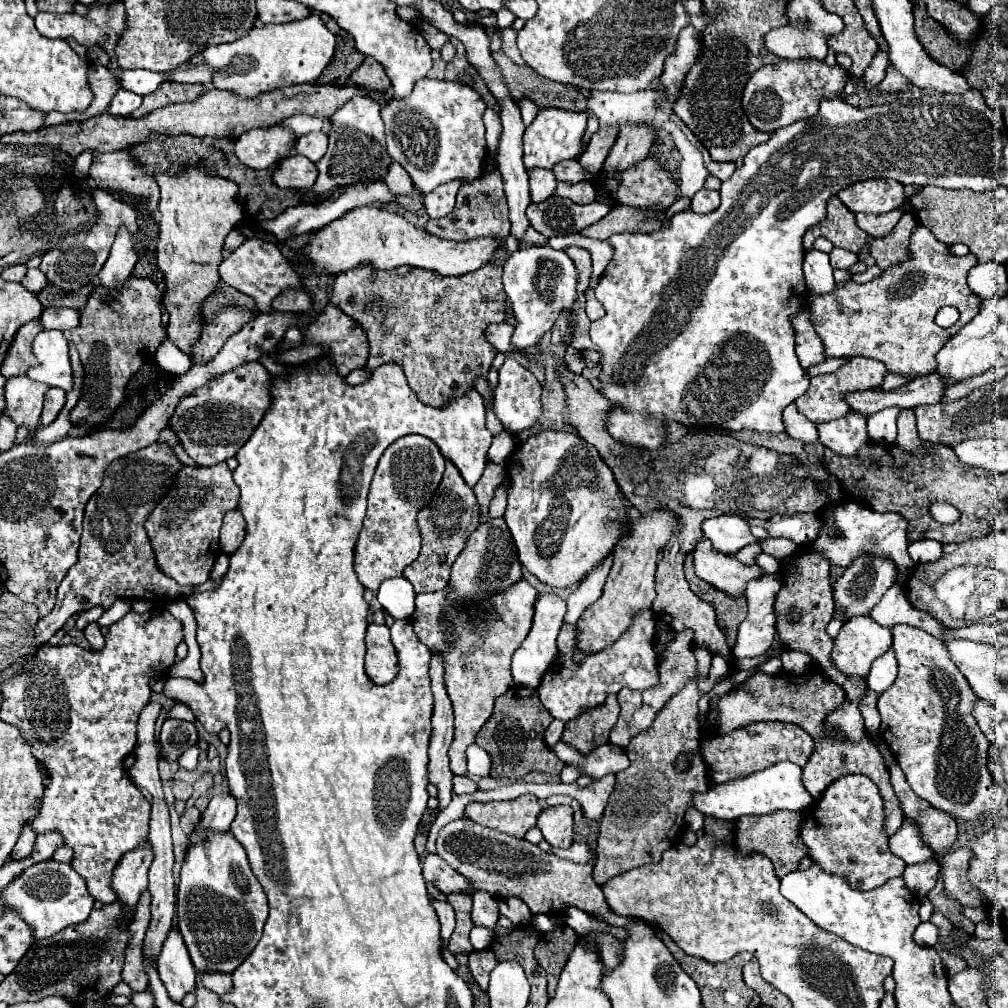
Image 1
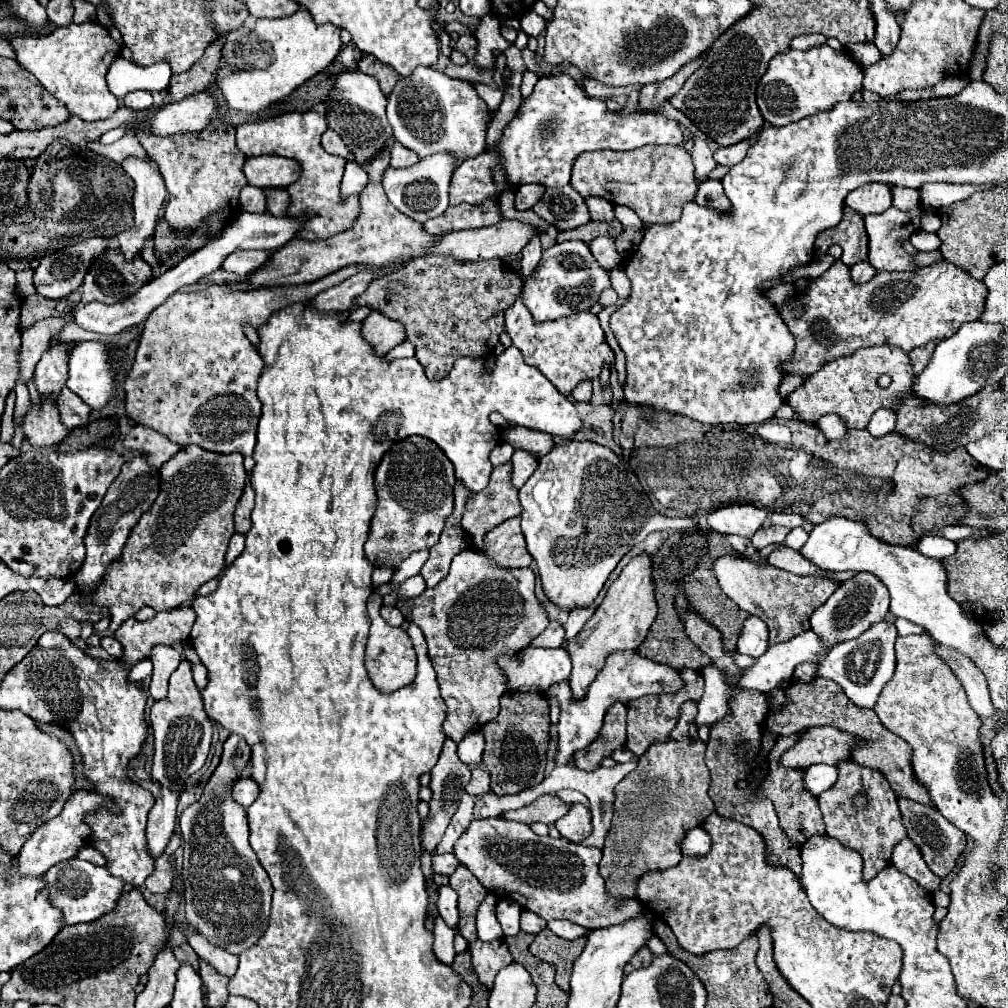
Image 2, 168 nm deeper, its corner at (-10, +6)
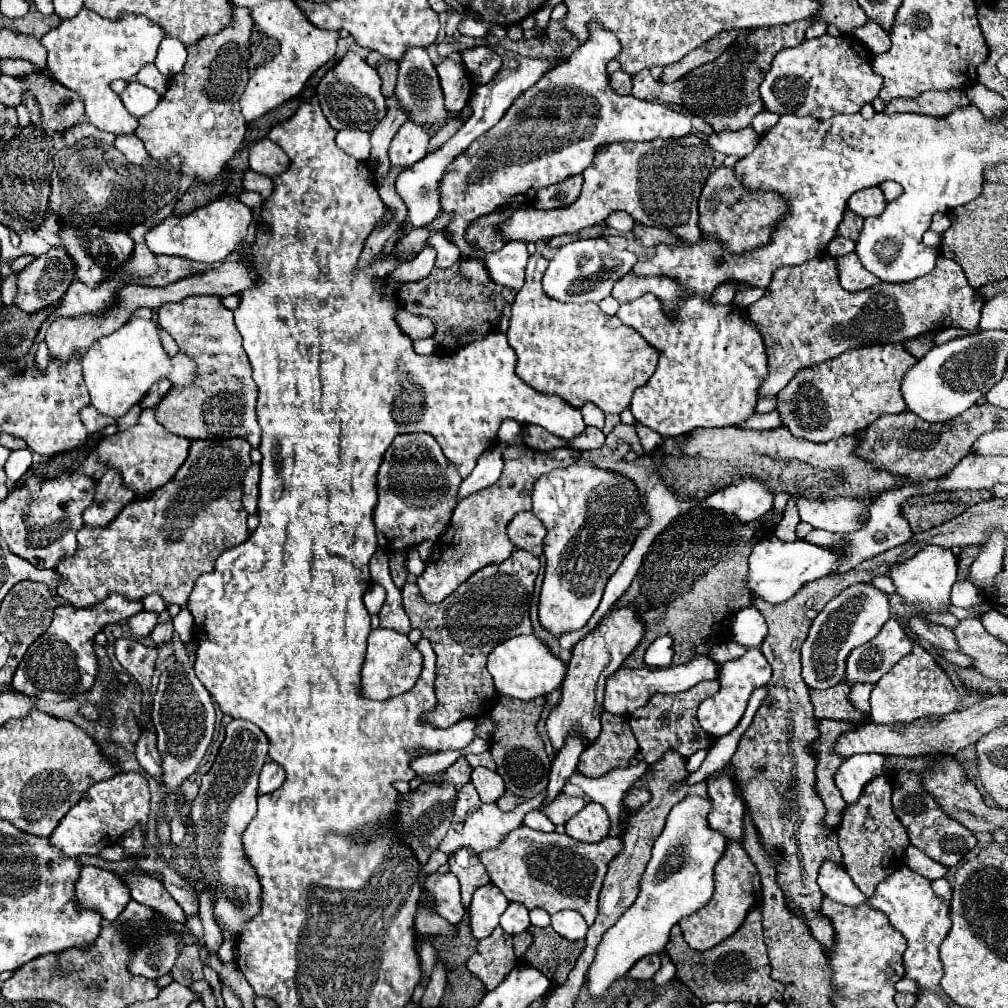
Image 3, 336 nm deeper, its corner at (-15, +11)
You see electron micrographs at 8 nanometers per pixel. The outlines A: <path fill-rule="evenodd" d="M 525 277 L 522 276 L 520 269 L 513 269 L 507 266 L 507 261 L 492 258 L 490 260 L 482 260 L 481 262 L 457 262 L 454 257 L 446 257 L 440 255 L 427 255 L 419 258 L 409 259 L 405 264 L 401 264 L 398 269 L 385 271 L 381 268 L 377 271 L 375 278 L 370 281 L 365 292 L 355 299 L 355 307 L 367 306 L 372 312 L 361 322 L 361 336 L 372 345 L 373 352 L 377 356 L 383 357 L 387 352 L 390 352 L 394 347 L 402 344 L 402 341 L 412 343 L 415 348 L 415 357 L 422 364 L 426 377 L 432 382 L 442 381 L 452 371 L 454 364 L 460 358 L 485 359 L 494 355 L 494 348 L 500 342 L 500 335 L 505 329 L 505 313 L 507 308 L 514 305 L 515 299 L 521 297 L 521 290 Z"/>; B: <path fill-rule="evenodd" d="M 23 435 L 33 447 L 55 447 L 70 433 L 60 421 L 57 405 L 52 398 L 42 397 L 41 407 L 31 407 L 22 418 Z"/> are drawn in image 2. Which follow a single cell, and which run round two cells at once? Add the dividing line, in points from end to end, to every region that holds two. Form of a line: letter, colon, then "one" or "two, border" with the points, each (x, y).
A: two, border (372, 311), (380, 311), (386, 316), (399, 321), (403, 325), (405, 340)
B: one

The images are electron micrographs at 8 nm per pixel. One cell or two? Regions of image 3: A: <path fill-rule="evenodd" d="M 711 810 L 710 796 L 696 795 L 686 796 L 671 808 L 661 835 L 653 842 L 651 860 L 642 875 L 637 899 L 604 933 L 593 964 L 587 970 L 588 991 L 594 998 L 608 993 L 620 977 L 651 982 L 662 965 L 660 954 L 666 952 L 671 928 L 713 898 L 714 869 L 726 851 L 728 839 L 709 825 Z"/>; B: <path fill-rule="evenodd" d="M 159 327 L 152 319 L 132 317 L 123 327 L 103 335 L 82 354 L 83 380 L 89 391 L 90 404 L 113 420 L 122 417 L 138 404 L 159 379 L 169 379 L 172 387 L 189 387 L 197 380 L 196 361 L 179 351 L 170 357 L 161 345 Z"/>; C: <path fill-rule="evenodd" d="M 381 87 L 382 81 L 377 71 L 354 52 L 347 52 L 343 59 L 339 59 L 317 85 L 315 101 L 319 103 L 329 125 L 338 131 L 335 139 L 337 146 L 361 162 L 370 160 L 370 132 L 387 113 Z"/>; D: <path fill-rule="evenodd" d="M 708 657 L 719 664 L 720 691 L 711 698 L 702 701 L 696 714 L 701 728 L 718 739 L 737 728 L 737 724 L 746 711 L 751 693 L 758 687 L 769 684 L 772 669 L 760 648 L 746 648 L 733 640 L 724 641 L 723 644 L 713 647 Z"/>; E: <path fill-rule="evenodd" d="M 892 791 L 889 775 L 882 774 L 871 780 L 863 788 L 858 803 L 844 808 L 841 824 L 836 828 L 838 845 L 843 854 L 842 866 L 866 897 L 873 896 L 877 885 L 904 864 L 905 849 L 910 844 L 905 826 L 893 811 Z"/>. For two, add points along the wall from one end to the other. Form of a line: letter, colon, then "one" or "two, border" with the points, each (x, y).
A: two, border (659, 955), (647, 954), (641, 957), (628, 970), (627, 975)
B: one
C: two, border (338, 132), (345, 128), (355, 128), (369, 132)
D: two, border (747, 648), (739, 657), (719, 664)
E: one

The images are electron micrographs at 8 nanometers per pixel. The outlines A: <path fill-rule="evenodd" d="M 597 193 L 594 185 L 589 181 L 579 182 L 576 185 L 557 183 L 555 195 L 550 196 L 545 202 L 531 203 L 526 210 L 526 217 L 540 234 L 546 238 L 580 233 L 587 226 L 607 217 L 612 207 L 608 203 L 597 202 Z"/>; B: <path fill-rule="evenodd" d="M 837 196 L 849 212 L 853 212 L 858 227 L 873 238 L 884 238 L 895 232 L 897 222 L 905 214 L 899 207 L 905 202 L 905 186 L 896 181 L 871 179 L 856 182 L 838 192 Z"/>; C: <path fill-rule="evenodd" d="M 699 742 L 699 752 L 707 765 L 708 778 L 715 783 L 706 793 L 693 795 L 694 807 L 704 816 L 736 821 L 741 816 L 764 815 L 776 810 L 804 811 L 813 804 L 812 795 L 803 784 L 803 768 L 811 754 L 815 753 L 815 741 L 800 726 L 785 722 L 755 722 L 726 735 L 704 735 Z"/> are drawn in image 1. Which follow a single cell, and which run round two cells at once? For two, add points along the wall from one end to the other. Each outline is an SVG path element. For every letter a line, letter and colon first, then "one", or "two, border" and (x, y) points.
A: two, border (555, 195), (566, 197), (580, 204), (596, 200)
B: two, border (899, 207), (884, 213), (859, 212), (855, 215)
C: two, border (802, 769), (796, 763), (782, 760), (747, 776), (715, 784)

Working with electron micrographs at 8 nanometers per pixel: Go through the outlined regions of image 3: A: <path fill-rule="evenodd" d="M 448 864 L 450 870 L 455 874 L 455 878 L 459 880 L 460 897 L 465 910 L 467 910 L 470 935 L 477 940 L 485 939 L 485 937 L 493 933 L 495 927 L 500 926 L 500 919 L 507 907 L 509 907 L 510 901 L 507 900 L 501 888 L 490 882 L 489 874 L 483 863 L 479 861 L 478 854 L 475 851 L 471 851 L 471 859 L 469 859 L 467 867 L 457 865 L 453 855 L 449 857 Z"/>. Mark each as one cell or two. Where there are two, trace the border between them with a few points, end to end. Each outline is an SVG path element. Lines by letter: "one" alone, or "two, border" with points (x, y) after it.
A: two, border (490, 882), (480, 885), (472, 893), (467, 910)

